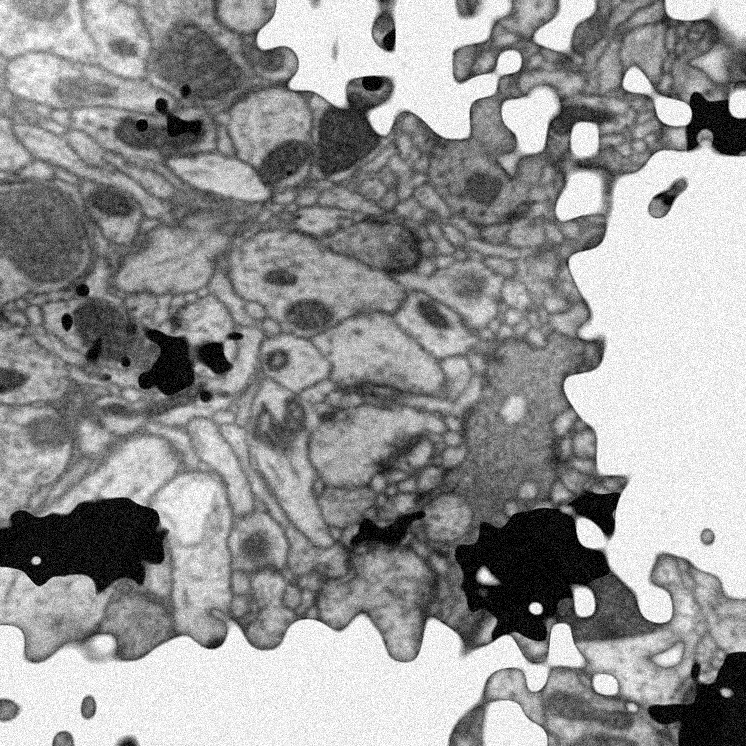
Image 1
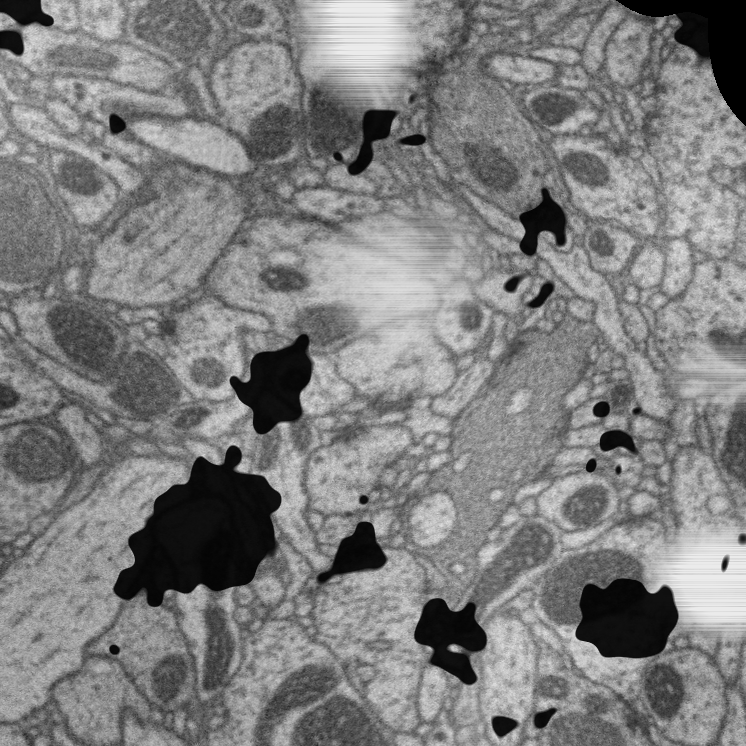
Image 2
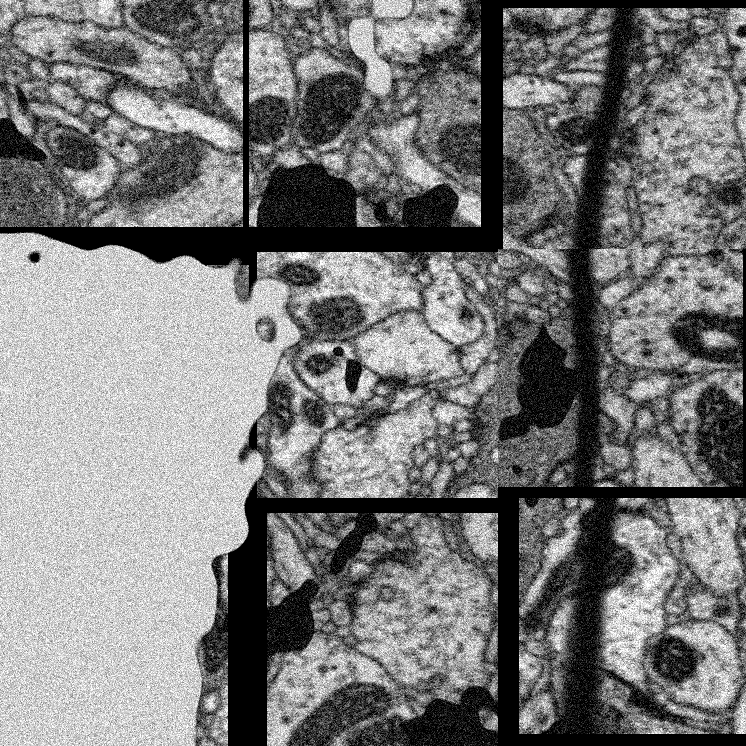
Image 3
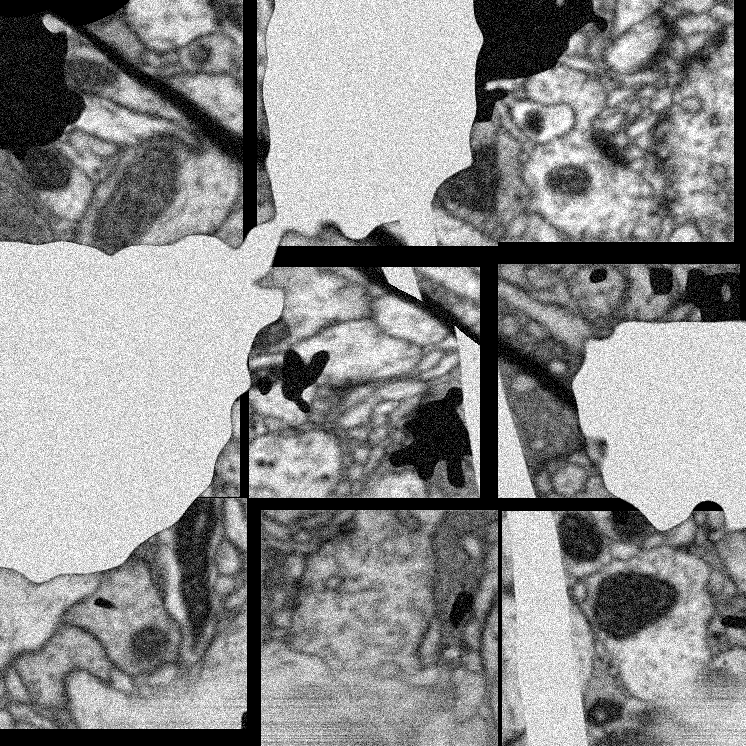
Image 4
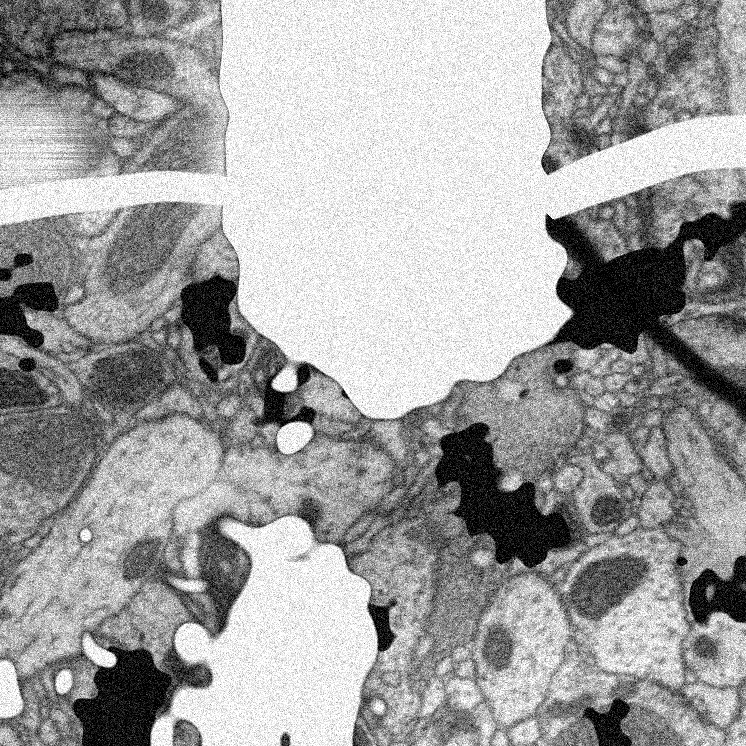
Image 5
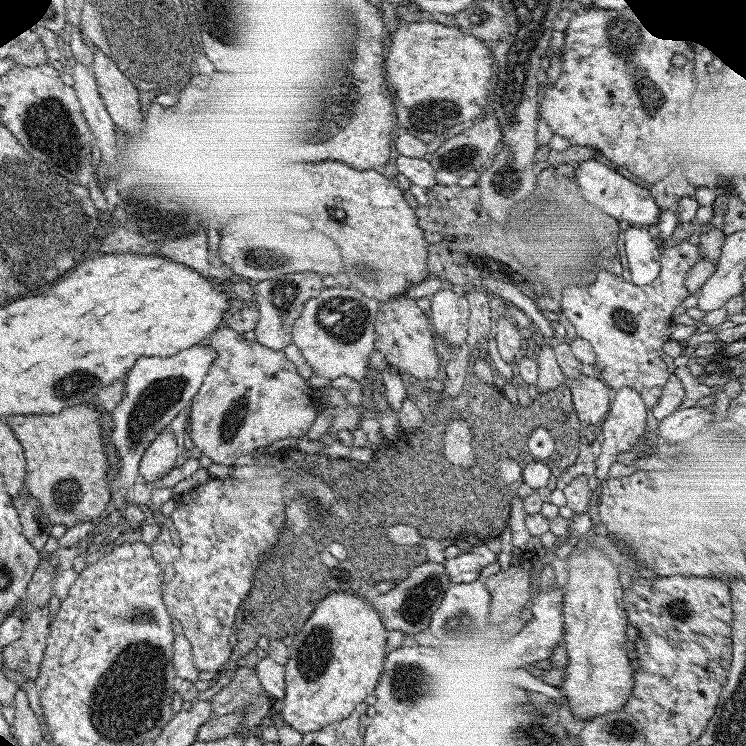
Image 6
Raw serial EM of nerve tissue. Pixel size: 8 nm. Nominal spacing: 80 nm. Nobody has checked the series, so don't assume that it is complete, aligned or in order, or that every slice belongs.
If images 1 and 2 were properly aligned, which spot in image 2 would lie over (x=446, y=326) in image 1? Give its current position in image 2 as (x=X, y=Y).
(x=480, y=331)

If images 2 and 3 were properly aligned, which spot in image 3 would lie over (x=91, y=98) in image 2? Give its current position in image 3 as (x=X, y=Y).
(x=97, y=88)

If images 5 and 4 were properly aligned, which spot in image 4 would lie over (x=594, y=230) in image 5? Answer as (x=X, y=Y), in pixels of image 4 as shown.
(x=619, y=180)

